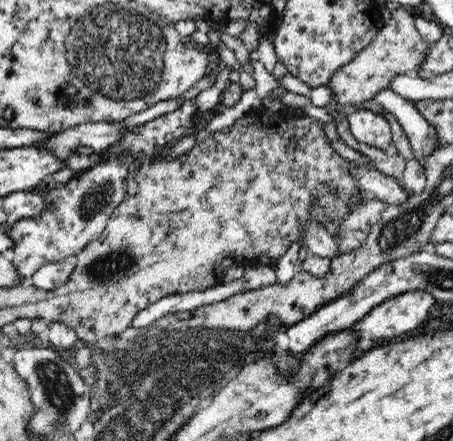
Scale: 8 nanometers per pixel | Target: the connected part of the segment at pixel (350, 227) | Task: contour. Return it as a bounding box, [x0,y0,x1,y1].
[332,191,388,256]

